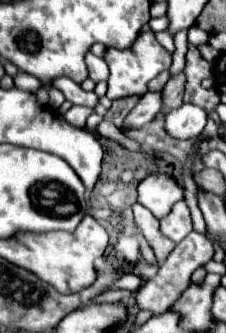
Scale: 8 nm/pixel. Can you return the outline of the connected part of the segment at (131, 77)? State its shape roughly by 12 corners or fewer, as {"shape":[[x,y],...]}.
{"shape":[[152,31],[130,49],[108,47],[106,97],[146,93],[172,55]]}

